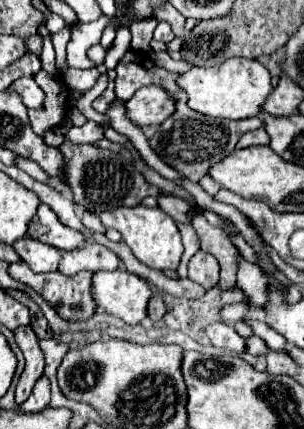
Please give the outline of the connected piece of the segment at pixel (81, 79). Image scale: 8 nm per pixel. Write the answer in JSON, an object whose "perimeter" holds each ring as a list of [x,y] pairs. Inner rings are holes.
{"perimeter":[[[67,68],[63,72],[63,84],[69,90],[89,90],[95,80],[99,78],[99,70],[97,68],[89,68],[89,70],[75,70],[75,68]]]}

